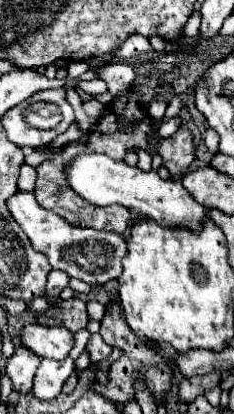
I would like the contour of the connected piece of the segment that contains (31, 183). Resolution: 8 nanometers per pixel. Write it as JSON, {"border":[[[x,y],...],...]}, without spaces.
{"border":[[[23,164],[23,166],[21,166],[21,176],[19,176],[19,182],[17,182],[19,190],[33,190],[33,188],[35,188],[35,180],[37,180],[35,168]]]}

